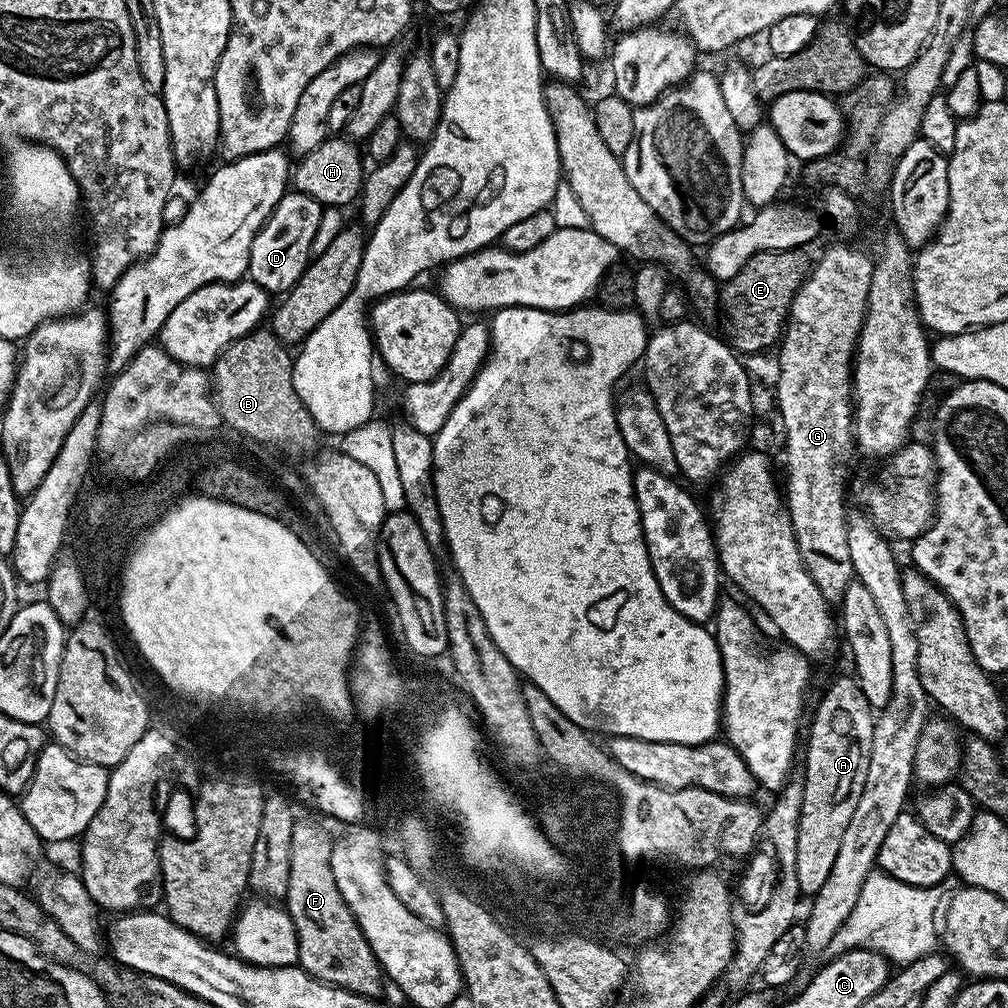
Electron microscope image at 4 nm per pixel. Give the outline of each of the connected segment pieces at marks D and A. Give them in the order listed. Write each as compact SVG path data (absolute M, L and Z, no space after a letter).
M295 190L285 191L284 197L276 203L268 221L254 238L248 259L247 279L262 286L269 294L286 294L308 269L313 255L314 234L318 234L318 222L322 222L325 205L314 198Z
M853 675L838 677L821 698L812 718L808 732L808 746L806 748L806 766L802 779L804 781L804 793L802 794L802 810L798 822L798 862L796 873L798 874L798 886L801 893L815 896L824 886L842 838L856 806L862 796L866 776L868 776L868 765L872 752L873 728L875 724L875 713L869 700L862 694L860 683Z

